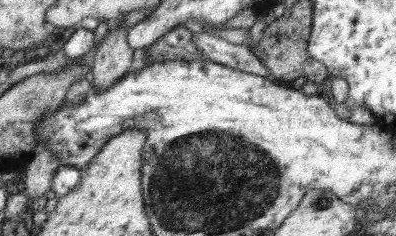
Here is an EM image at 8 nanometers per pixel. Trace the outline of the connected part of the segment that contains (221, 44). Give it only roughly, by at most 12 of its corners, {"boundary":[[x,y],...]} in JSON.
{"boundary":[[195,33],[205,59],[270,77],[248,45]]}

